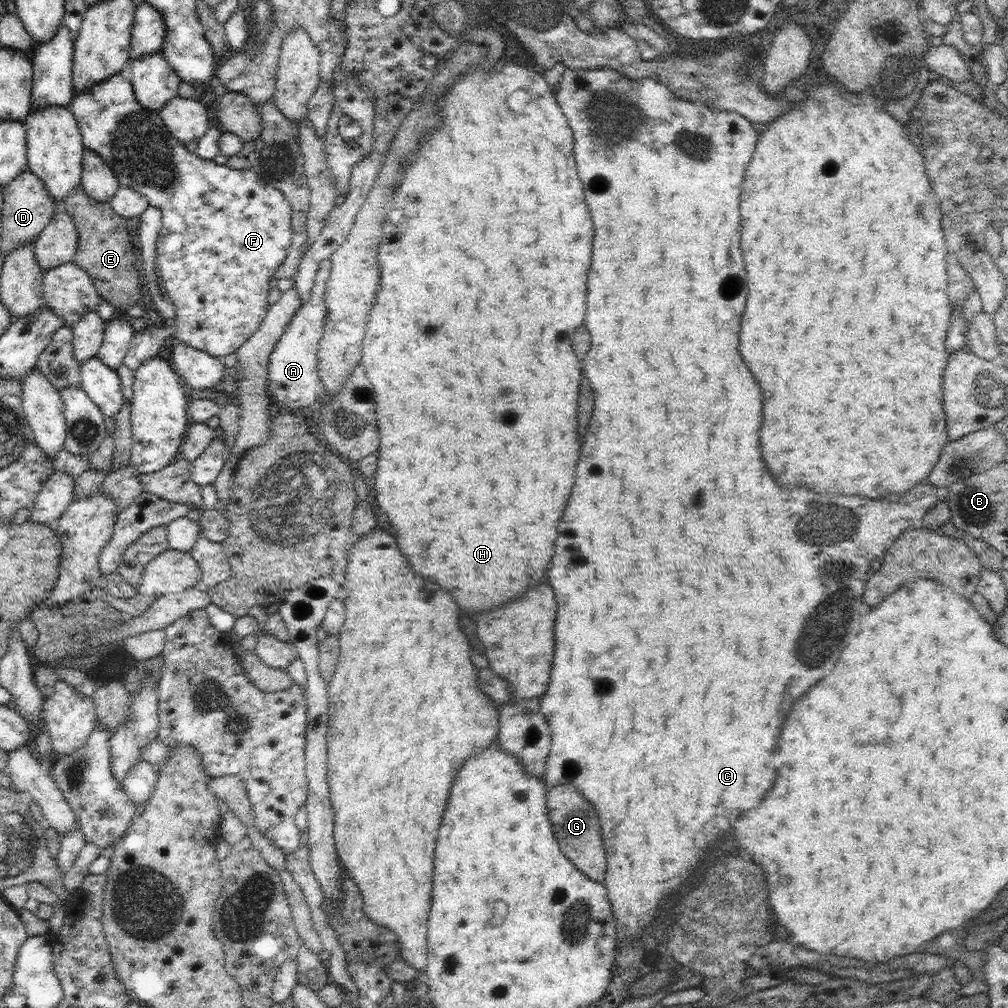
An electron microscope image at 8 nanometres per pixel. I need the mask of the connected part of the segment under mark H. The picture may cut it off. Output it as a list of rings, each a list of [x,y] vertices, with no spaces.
[[[518,57],[514,59],[506,58],[505,61],[495,68],[487,68],[485,64],[477,64],[474,68],[463,68],[465,74],[456,76],[453,85],[449,88],[439,100],[437,100],[437,110],[441,114],[441,124],[429,130],[425,130],[423,140],[419,142],[421,147],[412,156],[409,161],[409,170],[403,172],[402,183],[396,185],[395,195],[388,205],[386,214],[383,219],[382,238],[377,248],[377,259],[381,268],[381,281],[377,292],[376,302],[370,309],[368,314],[368,324],[363,338],[363,353],[361,356],[361,364],[364,373],[368,374],[367,378],[372,384],[376,396],[376,418],[378,420],[377,430],[379,432],[379,448],[377,471],[371,481],[371,490],[373,491],[376,505],[380,506],[382,513],[388,514],[390,524],[394,524],[396,530],[396,542],[400,546],[400,550],[404,552],[404,556],[408,558],[408,562],[412,564],[414,572],[430,578],[434,584],[442,586],[442,588],[452,588],[448,590],[454,600],[458,602],[460,610],[464,612],[478,612],[478,610],[488,610],[488,608],[496,608],[500,604],[512,602],[514,598],[522,596],[532,584],[540,584],[546,580],[546,572],[550,570],[550,562],[552,562],[552,554],[554,554],[554,542],[558,538],[558,520],[564,514],[568,496],[572,492],[574,486],[574,476],[576,476],[576,462],[580,458],[580,440],[578,440],[578,382],[580,382],[580,364],[578,358],[572,350],[572,334],[578,330],[578,326],[584,322],[586,316],[586,276],[588,276],[588,268],[590,268],[590,256],[592,256],[592,240],[594,240],[594,226],[592,226],[592,218],[590,218],[590,210],[584,202],[584,192],[582,192],[582,182],[576,174],[576,164],[574,164],[574,154],[572,154],[572,130],[568,126],[568,120],[564,118],[560,105],[555,97],[555,88],[550,87],[544,75],[536,72],[538,67],[527,67],[518,62]]]

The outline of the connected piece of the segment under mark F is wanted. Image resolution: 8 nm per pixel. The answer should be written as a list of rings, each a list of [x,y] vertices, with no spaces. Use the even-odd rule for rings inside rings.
[[[120,72],[109,76],[106,80],[102,80],[96,86],[84,92],[74,92],[69,105],[76,117],[85,148],[93,150],[98,156],[101,156],[106,164],[109,164],[120,185],[128,186],[144,195],[149,200],[149,204],[158,208],[161,212],[161,231],[157,238],[157,266],[162,274],[166,292],[175,308],[174,324],[176,325],[176,332],[174,332],[174,337],[185,342],[188,346],[207,352],[212,356],[223,358],[226,354],[237,352],[242,343],[258,330],[270,306],[266,300],[270,289],[268,283],[275,275],[275,270],[284,262],[292,242],[290,201],[274,185],[262,180],[253,171],[232,169],[227,165],[219,166],[213,160],[204,160],[195,152],[190,153],[186,149],[186,144],[170,134],[158,111],[144,108],[136,100],[132,83],[124,79]]]

